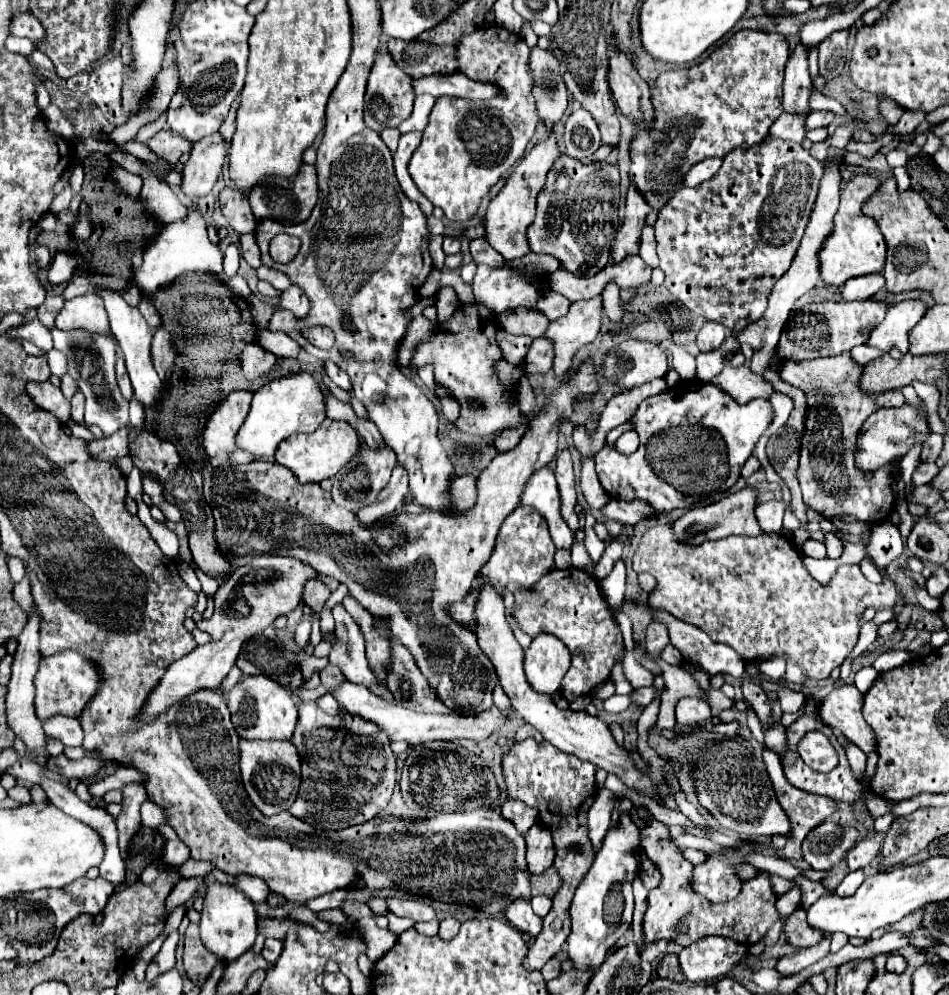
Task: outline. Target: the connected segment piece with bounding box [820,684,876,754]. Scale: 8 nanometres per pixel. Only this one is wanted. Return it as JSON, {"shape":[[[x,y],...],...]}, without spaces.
{"shape":[[[854,684],[834,688],[820,704],[820,716],[830,728],[838,728],[862,752],[876,750],[876,734],[862,716],[862,694]]]}

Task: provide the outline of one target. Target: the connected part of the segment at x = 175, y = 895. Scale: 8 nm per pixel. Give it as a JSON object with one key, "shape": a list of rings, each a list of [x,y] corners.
{"shape":[[[182,878],[176,888],[172,890],[172,894],[168,896],[168,906],[166,906],[166,916],[174,910],[174,906],[178,904],[186,904],[186,900],[194,894],[194,890],[202,884],[202,878]]]}

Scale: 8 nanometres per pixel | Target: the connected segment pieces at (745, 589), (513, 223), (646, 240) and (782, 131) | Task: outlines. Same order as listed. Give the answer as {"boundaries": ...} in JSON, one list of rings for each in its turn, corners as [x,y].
{"boundaries":[[[[670,524],[652,526],[644,532],[640,546],[632,558],[632,568],[636,574],[648,572],[656,578],[656,588],[650,594],[648,604],[652,608],[666,610],[680,618],[682,622],[694,624],[704,630],[714,642],[724,642],[732,646],[740,658],[746,662],[766,660],[774,656],[786,656],[788,666],[784,678],[790,682],[804,682],[808,678],[822,680],[842,664],[842,660],[856,646],[860,634],[858,614],[866,606],[894,606],[896,590],[894,584],[884,580],[882,584],[868,582],[858,564],[844,564],[838,568],[832,582],[824,588],[820,586],[802,566],[800,554],[792,548],[790,538],[780,534],[750,536],[728,536],[716,542],[704,542],[702,546],[686,546],[672,532]]],[[[552,130],[542,142],[538,142],[528,154],[522,156],[522,160],[514,168],[512,176],[506,180],[500,194],[490,202],[486,218],[484,218],[486,240],[490,242],[490,246],[494,250],[498,250],[504,256],[506,262],[514,260],[514,258],[522,258],[530,252],[528,242],[526,242],[526,228],[534,220],[536,196],[544,188],[548,170],[550,170],[550,166],[554,166],[554,162],[556,162],[556,158],[560,158],[560,154],[562,154],[562,148],[558,142],[558,134]]],[[[644,226],[642,230],[642,240],[640,240],[640,258],[656,268],[658,266],[658,256],[656,256],[656,240],[654,240],[654,228],[652,226]]],[[[782,112],[780,118],[772,124],[770,136],[772,138],[782,138],[782,140],[792,140],[792,142],[802,142],[806,138],[806,118],[808,114],[792,114],[792,112]]]]}

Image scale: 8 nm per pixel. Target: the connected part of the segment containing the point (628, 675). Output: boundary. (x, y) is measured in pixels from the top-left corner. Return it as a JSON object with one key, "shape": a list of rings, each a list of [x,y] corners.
{"shape":[[[634,648],[626,650],[624,662],[622,662],[622,672],[624,672],[624,678],[630,682],[632,688],[652,686],[652,672],[648,672],[646,668],[642,668],[642,666],[634,660]]]}

